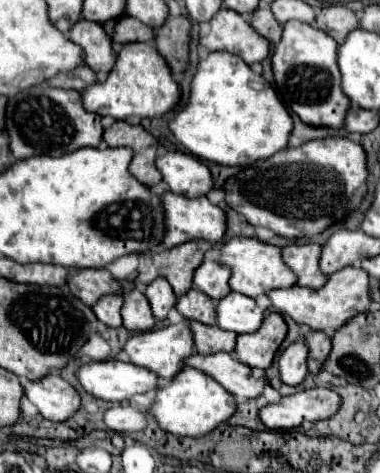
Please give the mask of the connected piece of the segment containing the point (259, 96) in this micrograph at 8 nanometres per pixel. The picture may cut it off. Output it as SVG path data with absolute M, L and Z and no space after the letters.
M211 51L205 59L199 59L197 73L191 79L189 101L169 121L169 131L183 147L189 149L191 155L219 165L253 165L255 161L267 159L269 155L287 147L287 137L291 129L293 119L283 103L277 99L271 85L261 75L253 73L243 59L237 59L229 51Z

